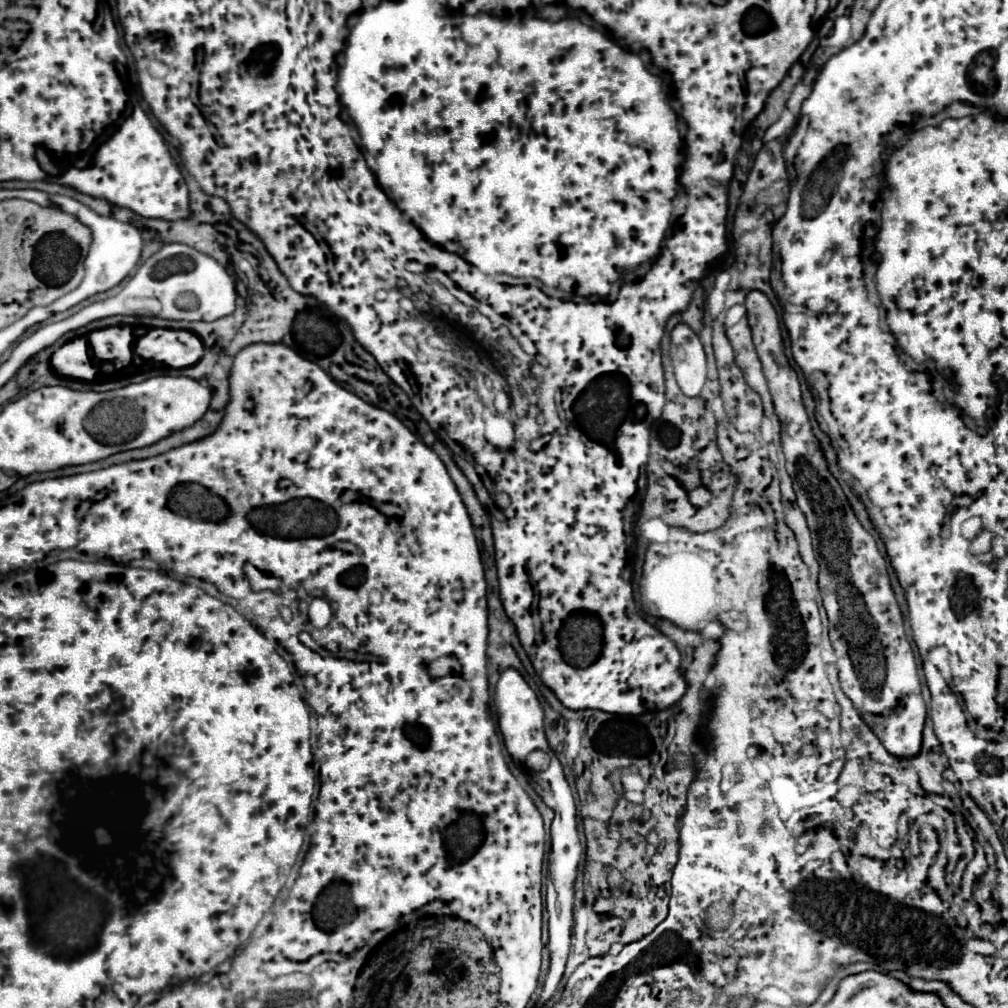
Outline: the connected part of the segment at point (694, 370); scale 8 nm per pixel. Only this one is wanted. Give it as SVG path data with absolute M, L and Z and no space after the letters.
M688 326L672 330L670 358L680 390L686 396L698 396L706 380L706 354L698 336Z

